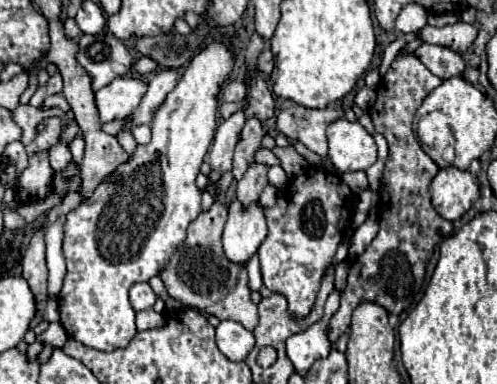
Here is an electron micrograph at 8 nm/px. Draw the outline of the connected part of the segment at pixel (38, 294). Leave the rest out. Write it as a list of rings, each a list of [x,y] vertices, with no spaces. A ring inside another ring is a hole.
[[[41,227],[41,231],[37,231],[31,241],[29,247],[23,255],[23,277],[27,279],[35,299],[37,299],[37,315],[35,319],[29,323],[29,329],[35,329],[37,323],[43,319],[43,311],[47,305],[47,263],[45,263],[45,227]]]

